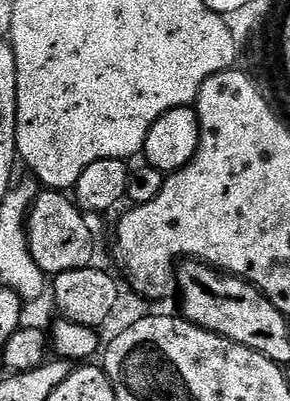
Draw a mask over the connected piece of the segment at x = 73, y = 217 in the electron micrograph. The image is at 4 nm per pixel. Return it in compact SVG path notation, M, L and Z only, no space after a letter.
M42 191L34 198L26 219L26 238L36 267L47 275L89 269L94 257L94 233L81 209L65 192Z

